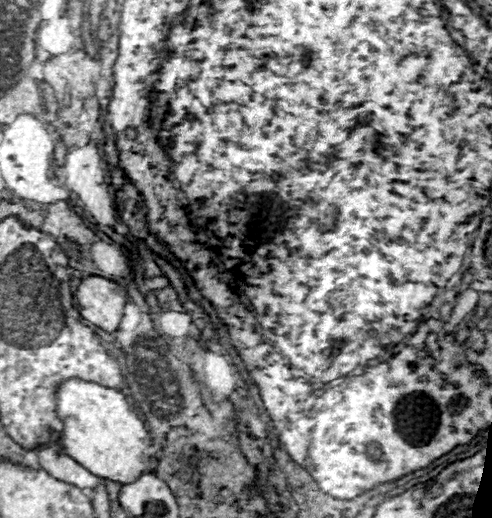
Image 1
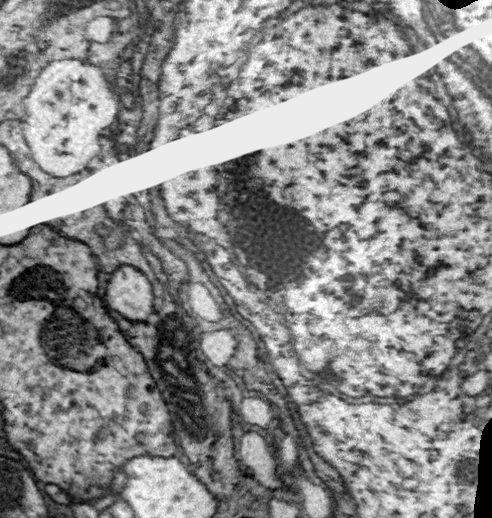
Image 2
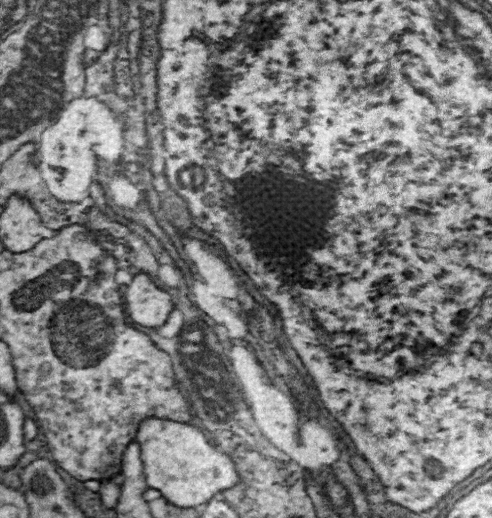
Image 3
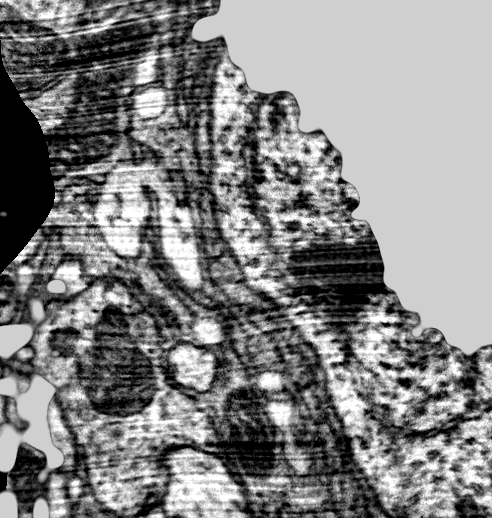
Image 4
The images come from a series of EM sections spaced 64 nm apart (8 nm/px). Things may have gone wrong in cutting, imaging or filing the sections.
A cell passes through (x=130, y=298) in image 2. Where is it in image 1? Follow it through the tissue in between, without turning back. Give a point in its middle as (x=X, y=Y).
(x=100, y=301)

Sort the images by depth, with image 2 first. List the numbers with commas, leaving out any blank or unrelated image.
2, 3, 4, 1

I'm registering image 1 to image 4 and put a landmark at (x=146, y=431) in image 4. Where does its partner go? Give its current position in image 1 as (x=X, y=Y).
(x=53, y=367)

